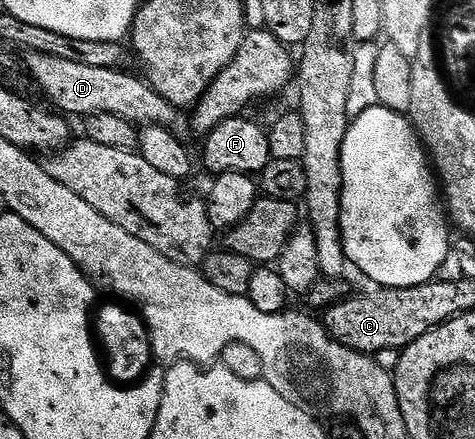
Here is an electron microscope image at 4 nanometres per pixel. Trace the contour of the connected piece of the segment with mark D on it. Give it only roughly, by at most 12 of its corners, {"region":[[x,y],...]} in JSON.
{"region":[[24,53],[58,113],[117,114],[191,132],[182,109],[140,75]]}

